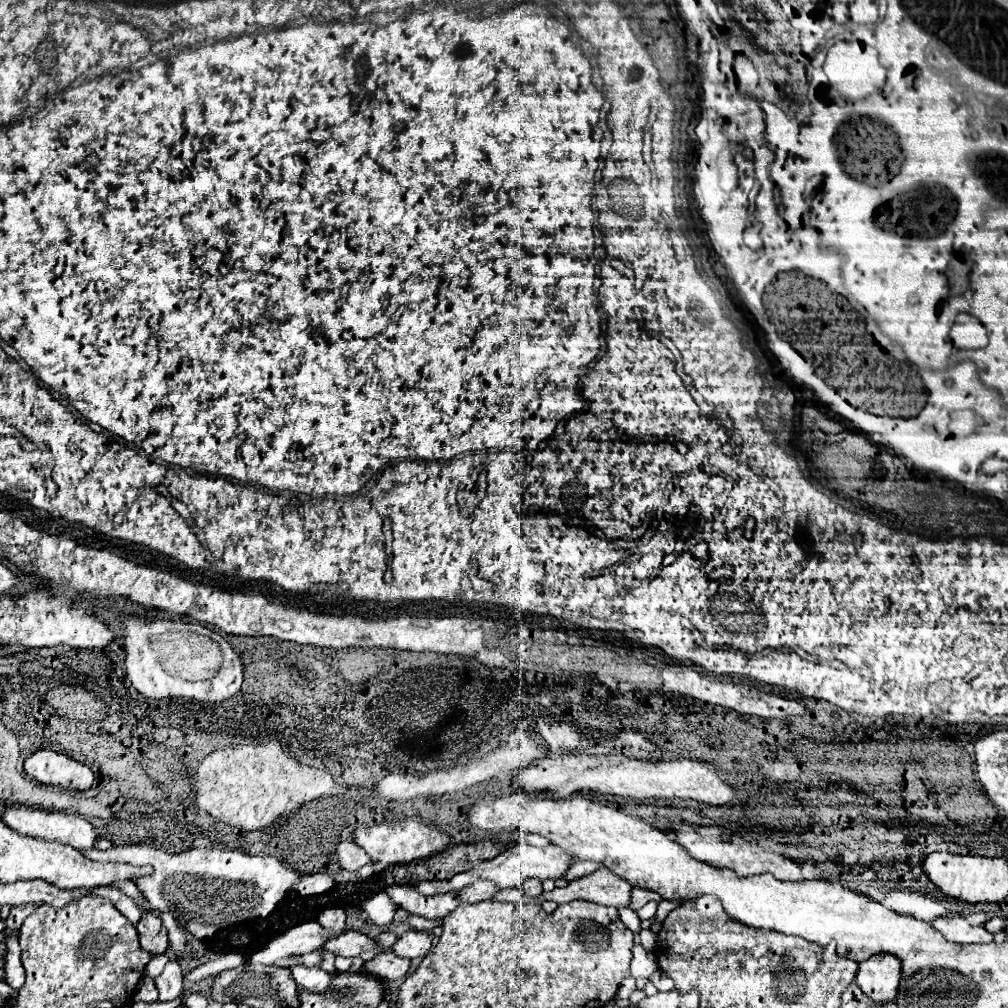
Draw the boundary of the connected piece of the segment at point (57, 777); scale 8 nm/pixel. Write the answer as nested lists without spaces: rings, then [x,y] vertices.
[[[53,750],[33,752],[25,760],[25,772],[41,784],[55,784],[67,790],[87,790],[95,780],[89,766]]]

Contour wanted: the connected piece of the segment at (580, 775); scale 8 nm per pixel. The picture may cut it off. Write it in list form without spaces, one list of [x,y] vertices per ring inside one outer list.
[[[555,754],[551,758],[539,760],[535,766],[519,770],[513,776],[513,784],[529,792],[543,794],[547,792],[553,798],[565,798],[575,792],[599,792],[599,794],[615,794],[633,800],[647,798],[691,798],[705,804],[731,804],[735,800],[735,788],[723,780],[717,772],[707,768],[703,762],[693,758],[677,758],[677,760],[637,760],[627,758],[623,754],[609,756],[589,756],[589,754]]]

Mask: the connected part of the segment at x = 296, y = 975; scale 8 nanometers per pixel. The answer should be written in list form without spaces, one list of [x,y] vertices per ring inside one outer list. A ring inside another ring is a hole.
[[[293,966],[291,976],[297,982],[299,990],[325,990],[331,984],[331,974],[323,972],[317,966]]]

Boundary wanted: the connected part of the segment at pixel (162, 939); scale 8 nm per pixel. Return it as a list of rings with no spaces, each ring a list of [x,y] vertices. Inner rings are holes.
[[[145,912],[135,928],[139,932],[141,948],[147,950],[149,954],[159,956],[159,954],[163,954],[169,948],[167,932],[165,932],[165,926],[161,924],[157,912]]]

